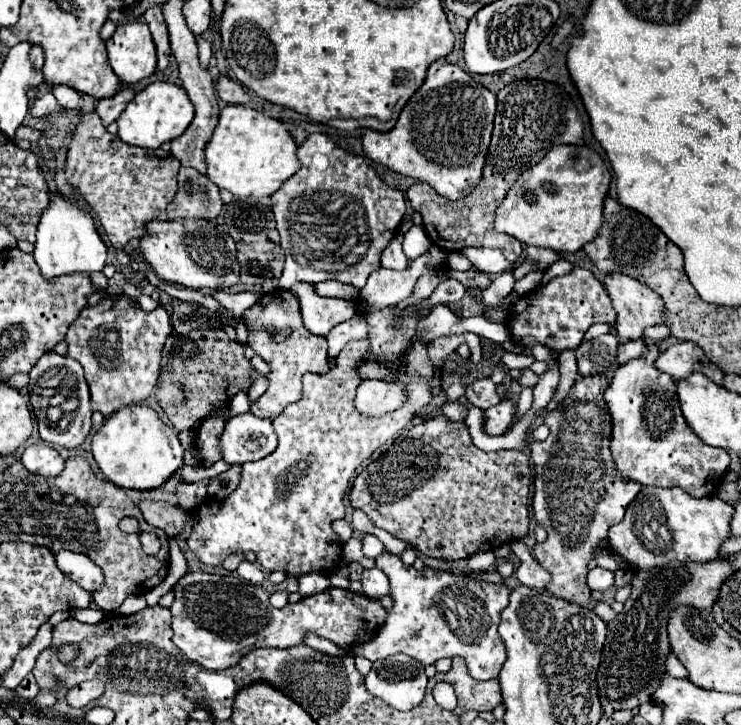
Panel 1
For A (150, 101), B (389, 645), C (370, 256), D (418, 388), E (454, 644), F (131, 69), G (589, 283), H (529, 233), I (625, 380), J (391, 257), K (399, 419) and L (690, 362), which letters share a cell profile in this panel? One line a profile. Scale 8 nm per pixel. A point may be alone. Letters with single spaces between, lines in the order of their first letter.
A
B E
C
D K
F
G
H
I
J
L

